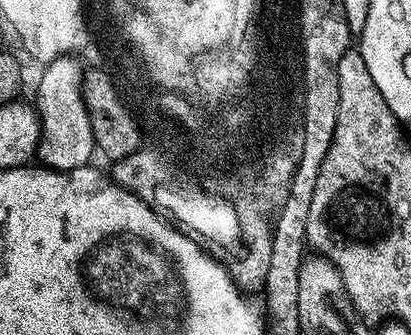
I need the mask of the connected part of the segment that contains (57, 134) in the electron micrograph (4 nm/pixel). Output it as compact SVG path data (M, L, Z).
M63 57L53 59L51 63L45 64L42 80L38 83L38 96L32 99L33 106L38 113L38 123L42 126L42 132L38 137L36 159L41 166L50 167L53 171L71 171L87 166L90 159L96 155L94 145L94 130L90 124L90 113L86 109L86 102L82 99L81 81L84 67L77 63L77 58Z

